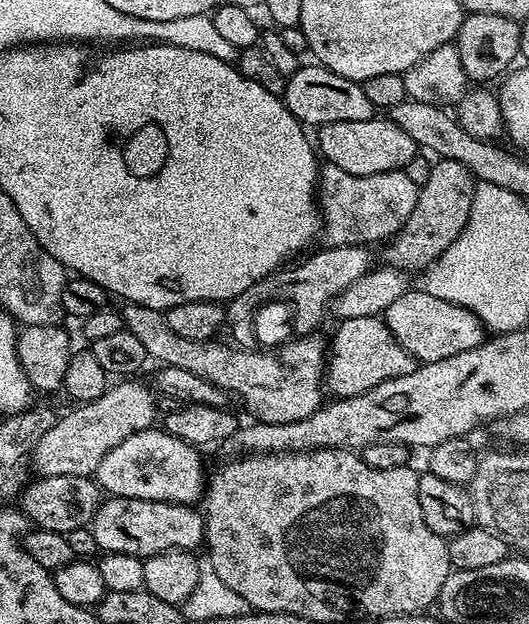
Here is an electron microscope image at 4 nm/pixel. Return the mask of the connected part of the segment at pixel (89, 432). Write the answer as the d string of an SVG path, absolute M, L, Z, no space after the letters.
M132 377L123 381L113 382L98 397L89 403L81 403L73 406L73 411L63 412L59 416L57 424L46 433L42 433L42 441L30 452L30 460L44 475L88 475L95 476L98 465L114 445L122 445L126 437L130 437L139 431L147 431L153 426L156 419L156 400L153 388L147 382L135 383L137 380Z

